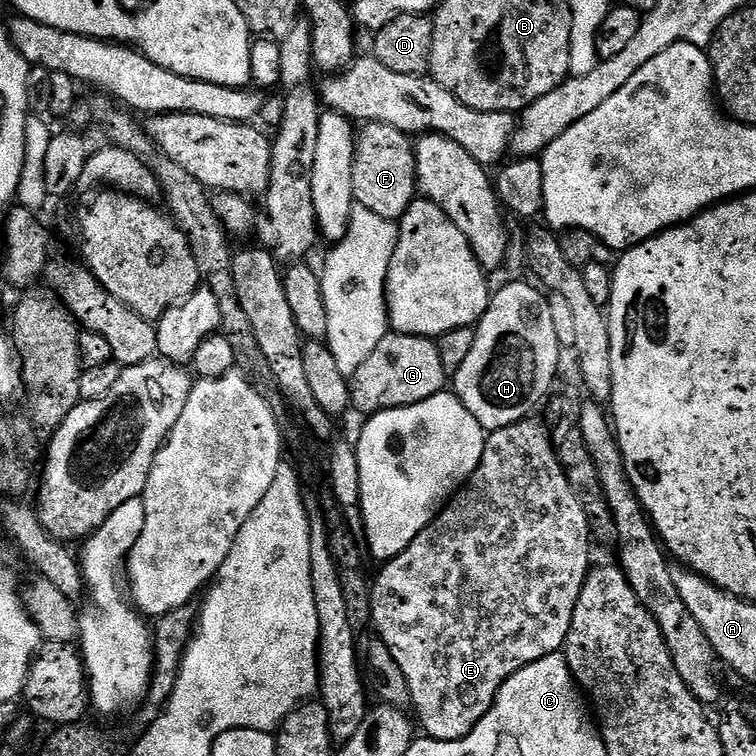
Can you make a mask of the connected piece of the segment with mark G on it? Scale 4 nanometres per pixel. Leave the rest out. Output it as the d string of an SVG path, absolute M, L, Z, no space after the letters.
M389 331L388 335L382 338L382 342L378 342L378 346L374 346L374 354L370 354L370 358L366 358L366 362L362 362L362 366L358 366L358 370L351 373L350 387L352 389L352 408L355 409L355 411L364 412L363 415L365 417L373 416L375 412L385 412L391 408L405 408L411 404L422 402L434 394L445 391L446 384L444 384L444 379L446 379L446 373L442 366L442 354L438 354L438 346L436 345L435 339L427 336L407 336L401 332Z

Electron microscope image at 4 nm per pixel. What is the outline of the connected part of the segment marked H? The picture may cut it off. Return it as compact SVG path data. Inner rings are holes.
M508 284L491 293L484 317L475 325L476 337L470 355L454 373L454 395L464 403L466 410L470 410L470 414L474 414L474 418L478 418L485 433L491 434L499 428L516 424L519 420L529 419L535 413L532 411L549 399L553 391L552 383L557 383L562 345L558 330L554 330L554 317L550 314L548 305L549 297L537 288L532 284Z

